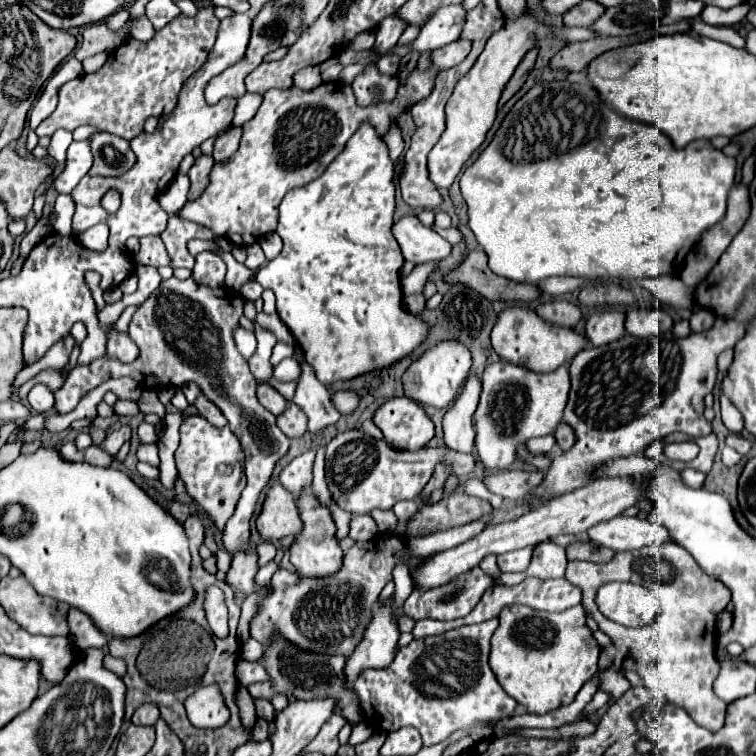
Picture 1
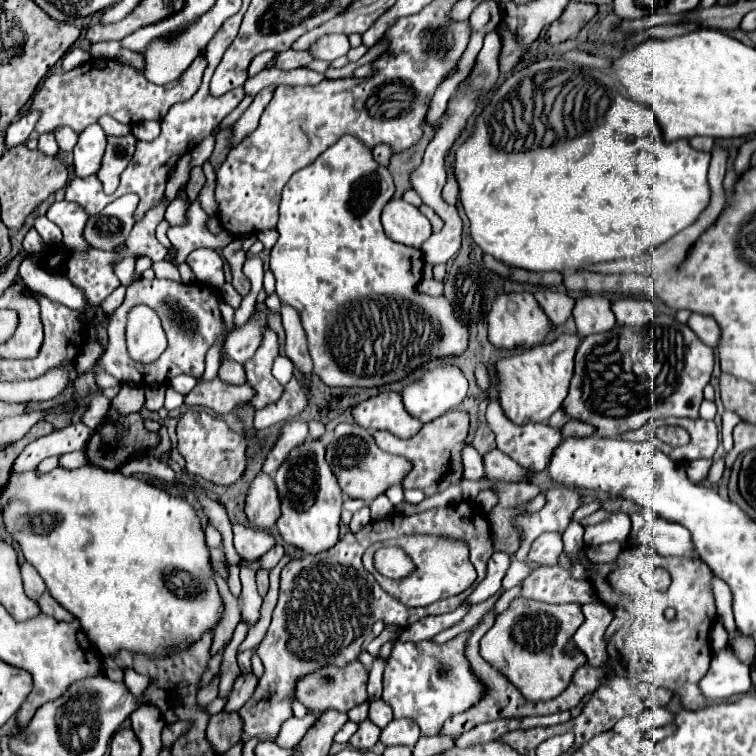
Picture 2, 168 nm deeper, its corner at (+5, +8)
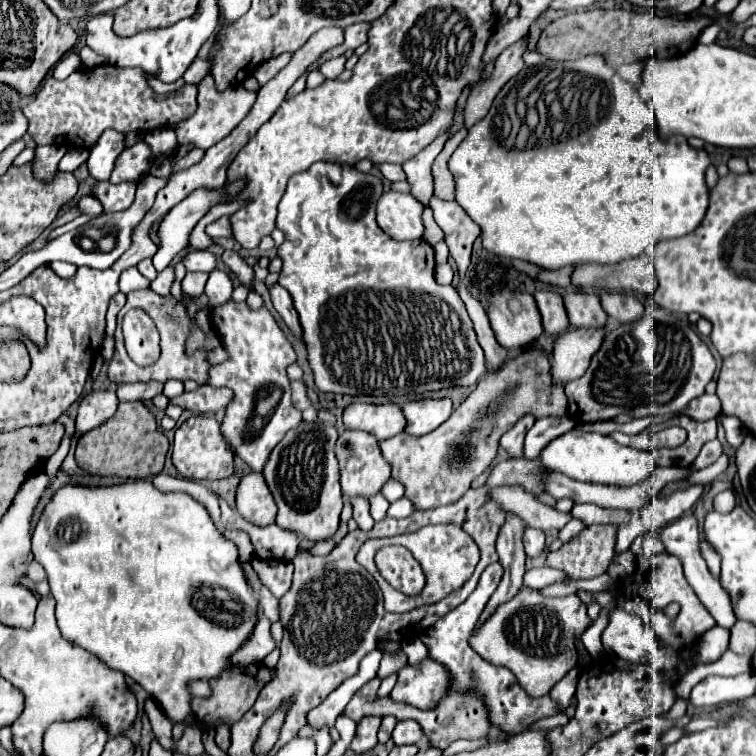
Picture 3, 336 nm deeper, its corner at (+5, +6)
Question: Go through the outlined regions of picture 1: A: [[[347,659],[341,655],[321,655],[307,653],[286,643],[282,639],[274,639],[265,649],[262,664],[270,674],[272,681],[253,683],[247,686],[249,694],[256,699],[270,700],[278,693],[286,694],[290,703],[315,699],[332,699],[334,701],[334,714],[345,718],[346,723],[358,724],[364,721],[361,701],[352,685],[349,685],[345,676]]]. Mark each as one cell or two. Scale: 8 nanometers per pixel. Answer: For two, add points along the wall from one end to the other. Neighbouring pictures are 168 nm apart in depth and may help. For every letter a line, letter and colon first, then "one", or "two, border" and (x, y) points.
A: one

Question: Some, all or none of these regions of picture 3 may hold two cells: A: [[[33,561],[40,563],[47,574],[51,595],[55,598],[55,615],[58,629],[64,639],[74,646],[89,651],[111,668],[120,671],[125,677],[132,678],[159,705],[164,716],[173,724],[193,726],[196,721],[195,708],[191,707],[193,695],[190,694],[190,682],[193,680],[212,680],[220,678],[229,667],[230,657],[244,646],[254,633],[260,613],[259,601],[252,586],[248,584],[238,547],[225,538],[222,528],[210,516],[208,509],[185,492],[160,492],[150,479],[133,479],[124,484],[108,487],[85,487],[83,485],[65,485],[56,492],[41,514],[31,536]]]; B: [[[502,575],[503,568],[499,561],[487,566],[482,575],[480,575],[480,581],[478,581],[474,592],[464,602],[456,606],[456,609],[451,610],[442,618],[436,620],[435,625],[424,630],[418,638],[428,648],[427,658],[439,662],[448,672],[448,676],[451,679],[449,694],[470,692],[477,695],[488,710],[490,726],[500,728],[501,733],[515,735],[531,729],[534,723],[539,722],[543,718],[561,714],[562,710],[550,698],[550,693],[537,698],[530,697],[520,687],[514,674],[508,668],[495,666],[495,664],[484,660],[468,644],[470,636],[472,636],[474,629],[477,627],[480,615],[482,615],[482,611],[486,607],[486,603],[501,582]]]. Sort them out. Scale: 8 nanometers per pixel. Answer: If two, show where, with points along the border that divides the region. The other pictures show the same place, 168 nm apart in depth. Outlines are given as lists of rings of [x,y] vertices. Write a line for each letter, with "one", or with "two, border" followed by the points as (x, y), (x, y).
A: one
B: one

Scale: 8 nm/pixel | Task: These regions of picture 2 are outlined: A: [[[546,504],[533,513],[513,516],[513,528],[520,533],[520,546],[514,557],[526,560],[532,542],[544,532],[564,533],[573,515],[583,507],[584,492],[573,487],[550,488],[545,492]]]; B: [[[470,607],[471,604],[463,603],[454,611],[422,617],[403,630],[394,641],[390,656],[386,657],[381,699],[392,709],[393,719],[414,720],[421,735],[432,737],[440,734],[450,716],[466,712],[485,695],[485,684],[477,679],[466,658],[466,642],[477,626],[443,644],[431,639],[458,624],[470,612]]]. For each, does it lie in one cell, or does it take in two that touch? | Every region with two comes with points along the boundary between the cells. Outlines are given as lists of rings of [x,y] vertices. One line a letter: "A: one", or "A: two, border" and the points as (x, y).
A: one
B: two, border (431, 639), (420, 641), (398, 640)

